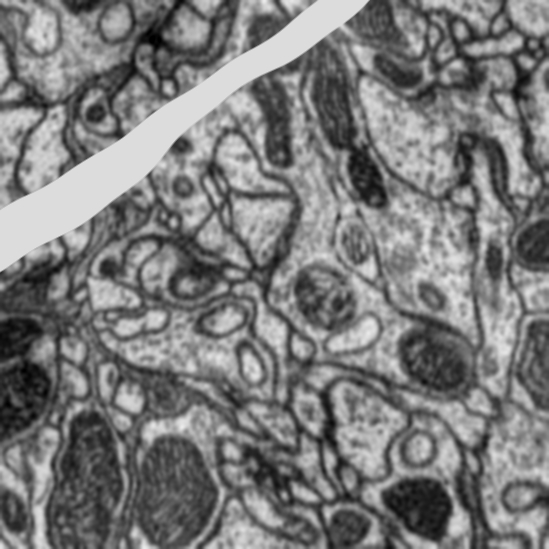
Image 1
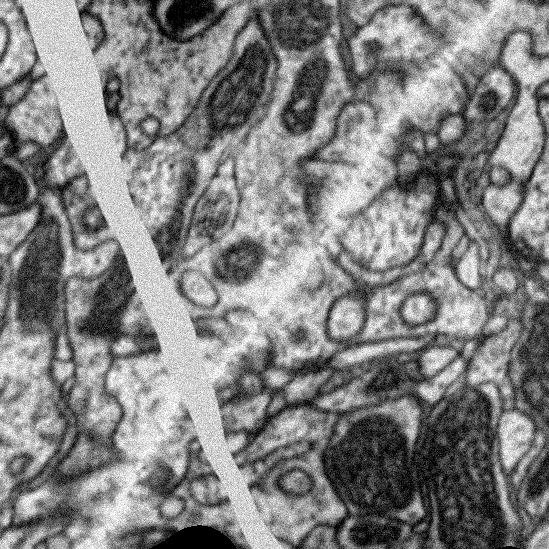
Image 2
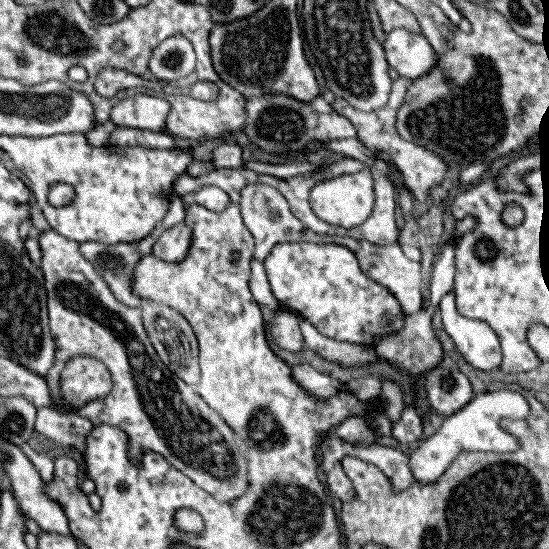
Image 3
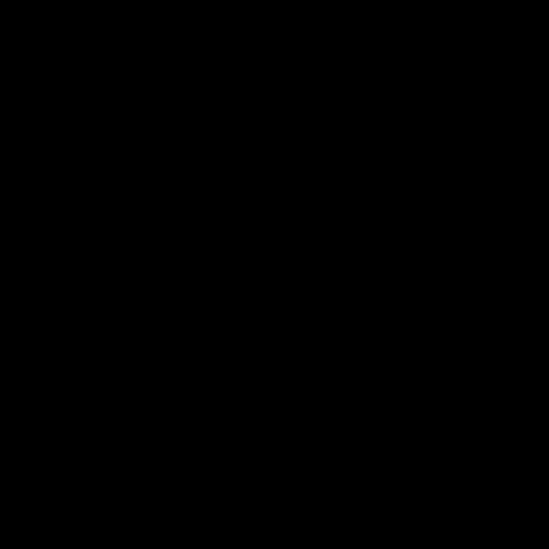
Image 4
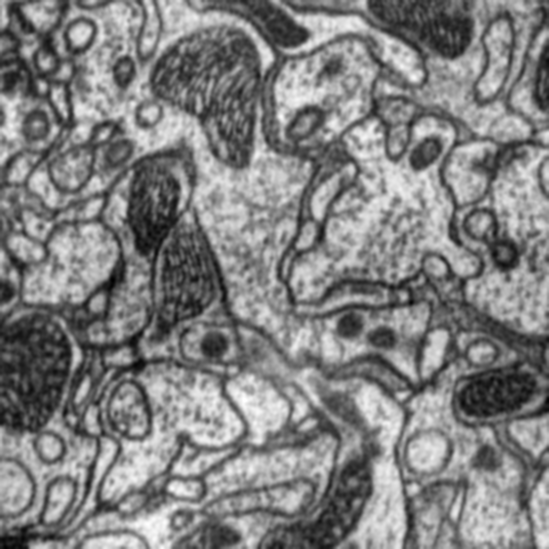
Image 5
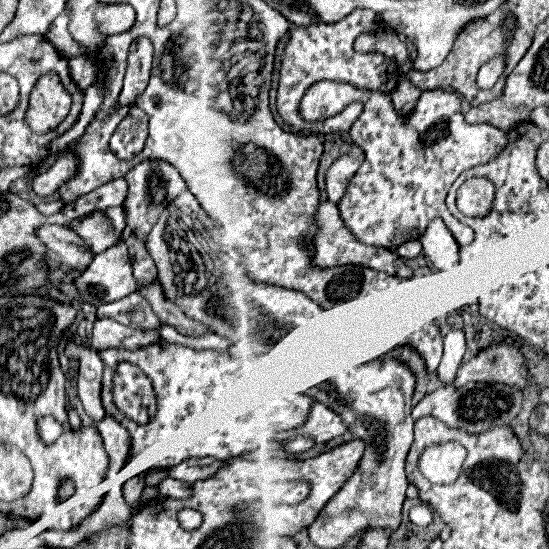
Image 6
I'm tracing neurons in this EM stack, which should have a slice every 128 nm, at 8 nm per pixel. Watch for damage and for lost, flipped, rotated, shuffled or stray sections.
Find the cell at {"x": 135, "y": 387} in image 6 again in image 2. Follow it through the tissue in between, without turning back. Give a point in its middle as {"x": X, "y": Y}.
{"x": 164, "y": 183}

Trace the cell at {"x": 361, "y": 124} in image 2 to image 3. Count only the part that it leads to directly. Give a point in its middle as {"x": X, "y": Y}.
{"x": 323, "y": 386}

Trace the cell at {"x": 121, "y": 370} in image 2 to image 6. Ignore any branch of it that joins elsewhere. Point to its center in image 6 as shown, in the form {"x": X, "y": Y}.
{"x": 199, "y": 396}

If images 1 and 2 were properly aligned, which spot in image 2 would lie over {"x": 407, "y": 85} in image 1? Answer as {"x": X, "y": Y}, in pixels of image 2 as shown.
{"x": 186, "y": 35}

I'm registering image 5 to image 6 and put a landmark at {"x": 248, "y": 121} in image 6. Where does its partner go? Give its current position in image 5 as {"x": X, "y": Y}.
{"x": 238, "y": 153}

